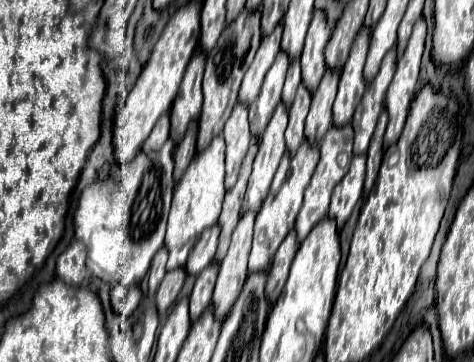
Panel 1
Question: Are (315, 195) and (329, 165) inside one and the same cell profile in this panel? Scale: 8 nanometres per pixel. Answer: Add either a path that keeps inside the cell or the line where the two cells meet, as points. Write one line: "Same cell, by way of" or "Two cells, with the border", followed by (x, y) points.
Same cell, by way of (322, 180)

